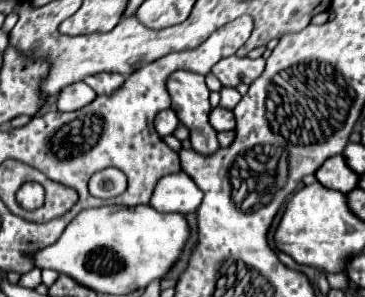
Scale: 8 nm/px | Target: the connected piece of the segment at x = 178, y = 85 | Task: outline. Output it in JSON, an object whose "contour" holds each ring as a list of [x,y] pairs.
{"contour":[[[178,70],[167,79],[167,89],[171,95],[171,109],[177,113],[177,119],[189,129],[191,147],[203,155],[215,153],[219,149],[219,143],[217,143],[217,131],[209,125],[211,105],[209,105],[209,89],[205,85],[205,77],[190,71]]]}

